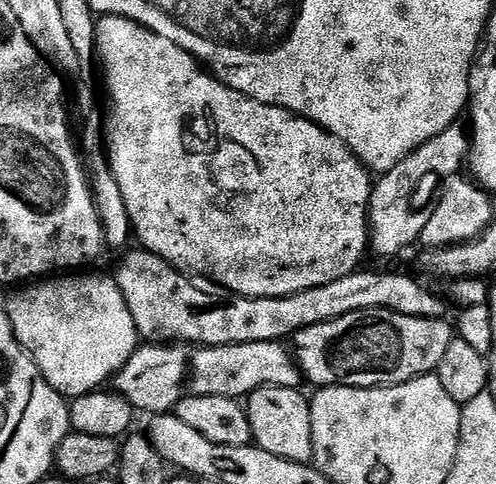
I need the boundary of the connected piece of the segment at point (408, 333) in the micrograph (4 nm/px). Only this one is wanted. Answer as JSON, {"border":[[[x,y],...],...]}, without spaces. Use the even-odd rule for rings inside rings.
{"border":[[[359,310],[322,324],[314,324],[305,330],[299,330],[294,336],[294,361],[305,379],[313,382],[313,387],[357,386],[374,388],[375,386],[397,386],[424,374],[435,372],[446,356],[454,337],[454,326],[444,318],[419,318],[404,316],[389,310]]]}

